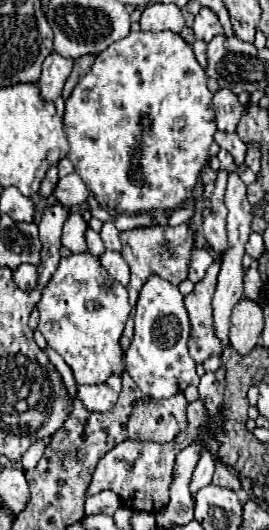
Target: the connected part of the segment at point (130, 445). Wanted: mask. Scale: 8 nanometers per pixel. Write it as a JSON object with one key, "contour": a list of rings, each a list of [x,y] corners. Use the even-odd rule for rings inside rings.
{"contour":[[[200,399],[188,403],[188,427],[184,431],[180,431],[174,441],[170,443],[154,443],[154,441],[134,441],[134,439],[126,439],[122,443],[118,443],[114,449],[110,449],[96,465],[94,475],[92,475],[92,483],[88,487],[88,495],[96,495],[104,489],[110,489],[114,493],[120,495],[122,503],[134,511],[150,511],[150,513],[158,513],[160,509],[164,509],[168,505],[170,499],[170,483],[172,483],[172,475],[174,475],[174,459],[176,455],[188,447],[192,441],[198,441],[202,435],[206,437],[206,441],[212,441],[216,437],[216,431],[222,427],[224,423],[224,415],[222,409],[218,411],[216,417],[210,417],[204,403]],[[202,427],[208,427],[208,431],[204,433]]]}

